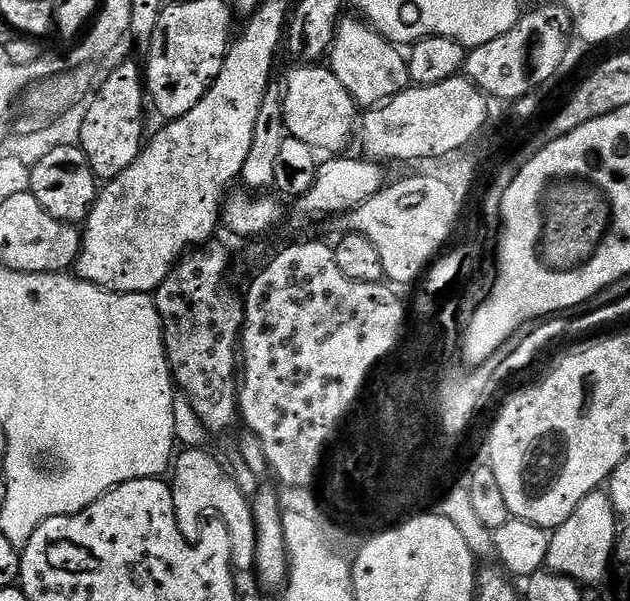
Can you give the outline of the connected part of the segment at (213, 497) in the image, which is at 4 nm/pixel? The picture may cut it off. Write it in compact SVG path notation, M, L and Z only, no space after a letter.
M201 449L182 451L174 458L170 487L173 495L174 514L177 515L178 530L190 545L199 542L203 519L207 513L215 513L230 533L230 555L232 568L238 572L252 572L256 559L256 527L253 506L240 485L221 467L220 463Z

